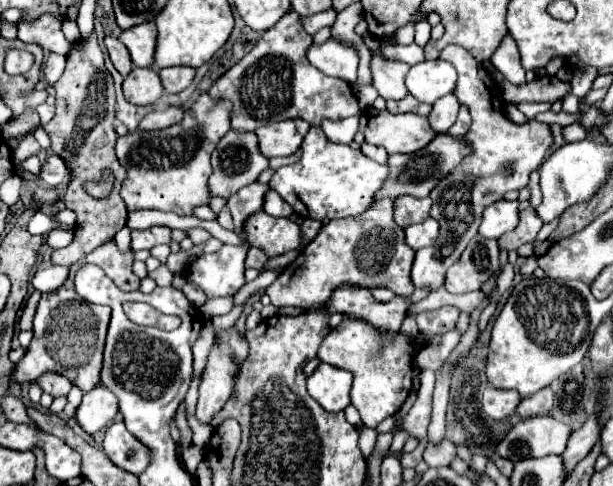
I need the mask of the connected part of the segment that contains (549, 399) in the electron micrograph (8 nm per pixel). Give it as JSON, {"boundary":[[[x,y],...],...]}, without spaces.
{"boundary":[[[546,387],[542,391],[522,399],[516,411],[522,419],[528,419],[528,417],[536,417],[536,415],[546,415],[552,409],[552,403],[554,403],[554,393],[550,387]]]}

